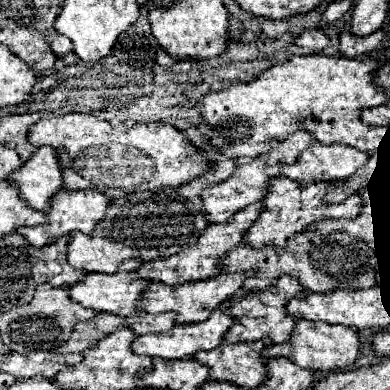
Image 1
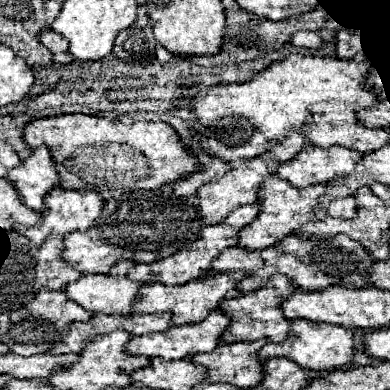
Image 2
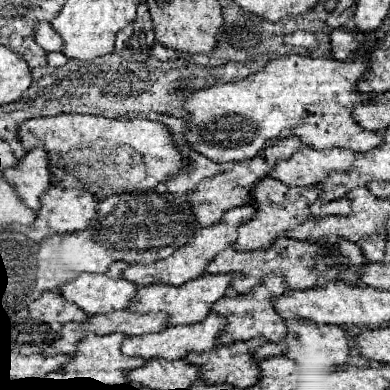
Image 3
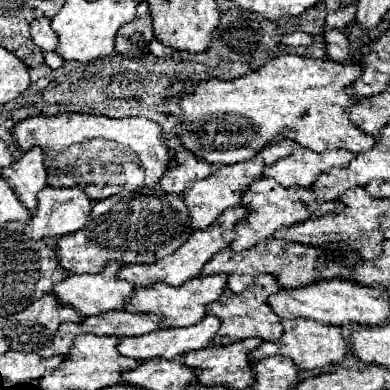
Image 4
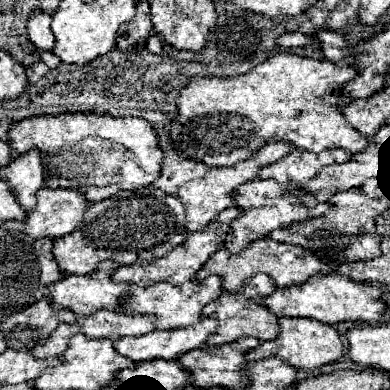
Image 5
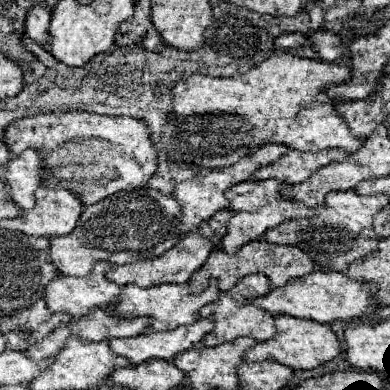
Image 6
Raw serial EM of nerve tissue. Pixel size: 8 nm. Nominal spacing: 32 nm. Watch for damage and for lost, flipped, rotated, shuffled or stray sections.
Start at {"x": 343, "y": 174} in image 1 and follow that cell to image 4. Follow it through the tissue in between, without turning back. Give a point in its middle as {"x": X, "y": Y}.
{"x": 301, "y": 170}

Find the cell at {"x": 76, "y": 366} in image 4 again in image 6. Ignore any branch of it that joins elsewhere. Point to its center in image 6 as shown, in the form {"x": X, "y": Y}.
{"x": 83, "y": 366}

